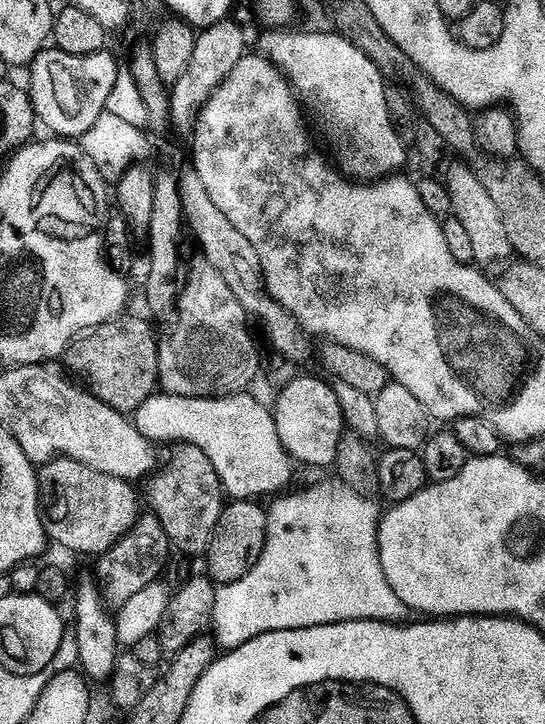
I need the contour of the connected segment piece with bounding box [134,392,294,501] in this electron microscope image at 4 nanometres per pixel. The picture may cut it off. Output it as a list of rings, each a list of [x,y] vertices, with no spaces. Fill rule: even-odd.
[[[158,392],[137,409],[134,423],[148,442],[178,440],[177,443],[202,450],[231,499],[247,501],[260,498],[256,496],[272,496],[287,489],[294,466],[278,438],[273,411],[248,394],[200,398]]]

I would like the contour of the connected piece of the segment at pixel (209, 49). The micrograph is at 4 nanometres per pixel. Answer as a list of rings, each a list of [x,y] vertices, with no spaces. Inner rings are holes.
[[[221,19],[219,22],[212,22],[207,25],[197,35],[196,45],[194,46],[193,56],[189,60],[187,71],[179,77],[180,92],[170,92],[176,98],[176,110],[171,114],[171,127],[177,132],[188,132],[192,128],[194,120],[193,112],[204,99],[211,97],[216,89],[225,82],[225,79],[231,75],[236,69],[240,59],[246,55],[246,48],[244,48],[244,32],[236,24],[231,24],[231,19]]]

